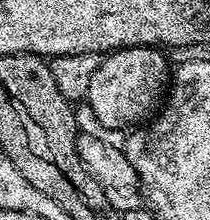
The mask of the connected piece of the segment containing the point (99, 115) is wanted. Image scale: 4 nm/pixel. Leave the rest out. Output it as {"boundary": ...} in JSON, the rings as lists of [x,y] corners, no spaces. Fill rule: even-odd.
{"boundary":[[[154,46],[115,48],[113,52],[102,56],[96,74],[92,74],[92,82],[85,98],[85,103],[90,104],[90,112],[98,119],[99,126],[108,128],[102,130],[133,129],[163,103],[168,88],[166,64],[168,65],[167,53]]]}

